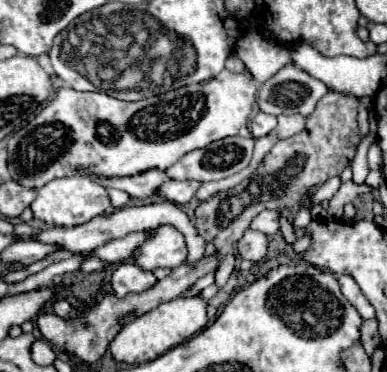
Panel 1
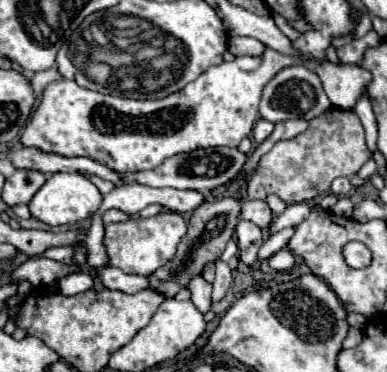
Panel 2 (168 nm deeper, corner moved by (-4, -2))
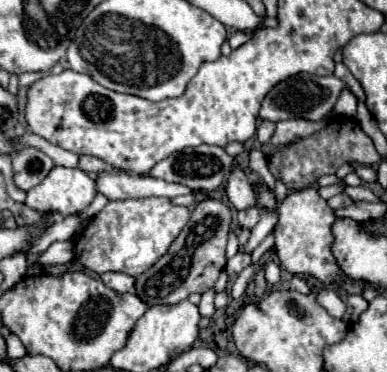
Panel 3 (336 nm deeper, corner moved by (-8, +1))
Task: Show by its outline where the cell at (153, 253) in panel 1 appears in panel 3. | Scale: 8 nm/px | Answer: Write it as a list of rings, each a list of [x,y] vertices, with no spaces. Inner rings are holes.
[[[138,198],[138,200],[116,200],[108,202],[98,216],[90,220],[84,232],[74,238],[76,262],[96,274],[124,272],[140,276],[144,270],[154,266],[162,258],[170,244],[176,240],[180,230],[188,224],[190,212],[184,206],[174,206],[168,198]]]

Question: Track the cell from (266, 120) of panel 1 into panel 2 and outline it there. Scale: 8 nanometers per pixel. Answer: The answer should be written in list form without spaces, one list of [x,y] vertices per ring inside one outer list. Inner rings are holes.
[[[258,119],[258,121],[256,121],[256,127],[254,127],[254,133],[252,133],[254,141],[256,141],[256,143],[262,143],[262,141],[272,133],[272,129],[274,129],[274,123],[264,121],[264,119]]]

